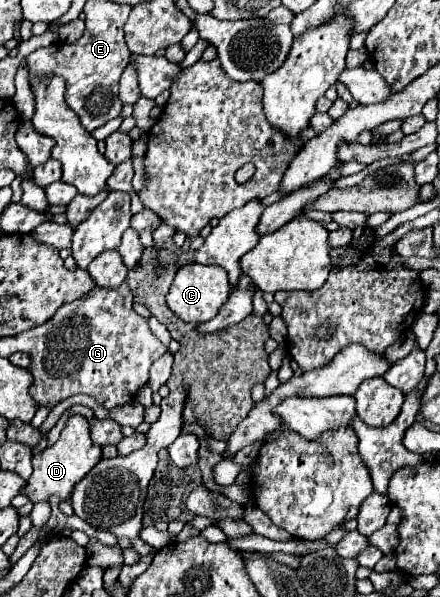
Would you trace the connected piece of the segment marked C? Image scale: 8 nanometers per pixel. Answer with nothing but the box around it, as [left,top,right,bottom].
[167,263,233,323]

